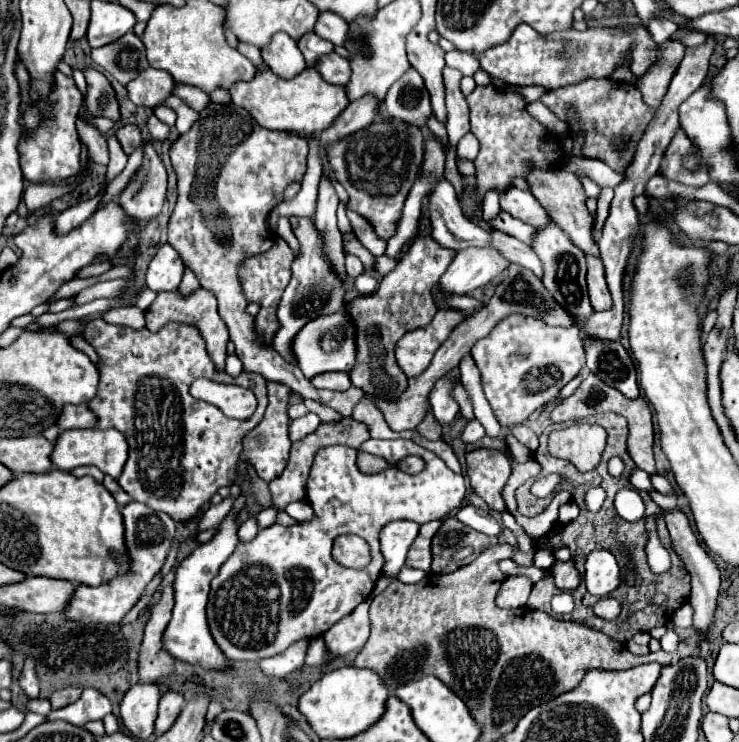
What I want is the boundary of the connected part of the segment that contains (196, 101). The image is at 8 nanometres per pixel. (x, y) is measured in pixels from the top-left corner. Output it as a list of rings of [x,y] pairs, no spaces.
[[[175,83],[175,89],[173,89],[173,95],[177,95],[179,99],[183,99],[191,109],[195,111],[201,111],[207,107],[209,103],[209,95],[203,93],[201,89],[195,89],[195,87],[189,87],[185,83]]]

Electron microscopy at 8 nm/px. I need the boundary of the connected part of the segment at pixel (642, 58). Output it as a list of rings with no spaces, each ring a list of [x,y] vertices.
[[[519,25],[509,37],[509,41],[479,53],[477,61],[481,69],[497,81],[517,87],[543,85],[547,89],[557,89],[589,77],[607,77],[619,63],[621,51],[625,51],[629,45],[633,45],[631,71],[635,77],[641,77],[647,71],[647,67],[651,67],[651,63],[657,59],[657,45],[651,41],[647,29],[643,27],[631,29],[593,27],[585,31],[569,29],[563,33],[541,35],[529,25]]]

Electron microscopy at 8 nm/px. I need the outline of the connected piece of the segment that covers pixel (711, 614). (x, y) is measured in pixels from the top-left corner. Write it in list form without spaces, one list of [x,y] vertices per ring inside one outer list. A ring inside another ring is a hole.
[[[665,511],[665,521],[667,521],[667,529],[671,533],[671,549],[679,555],[679,559],[685,563],[685,569],[691,573],[691,597],[689,603],[695,611],[693,615],[693,627],[699,631],[709,631],[709,627],[715,621],[715,609],[717,609],[717,595],[719,595],[719,583],[721,583],[721,575],[719,569],[715,565],[715,561],[707,555],[707,551],[703,549],[703,545],[697,541],[695,533],[691,531],[691,525],[685,517],[685,513],[675,511],[675,513],[667,513]]]

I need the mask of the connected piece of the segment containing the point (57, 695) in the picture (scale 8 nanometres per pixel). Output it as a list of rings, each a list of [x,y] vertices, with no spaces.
[[[65,687],[65,689],[61,689],[61,691],[55,691],[55,693],[49,697],[51,707],[53,707],[53,709],[67,707],[69,703],[73,703],[73,701],[79,699],[81,691],[83,691],[83,689],[79,689],[79,687]]]

